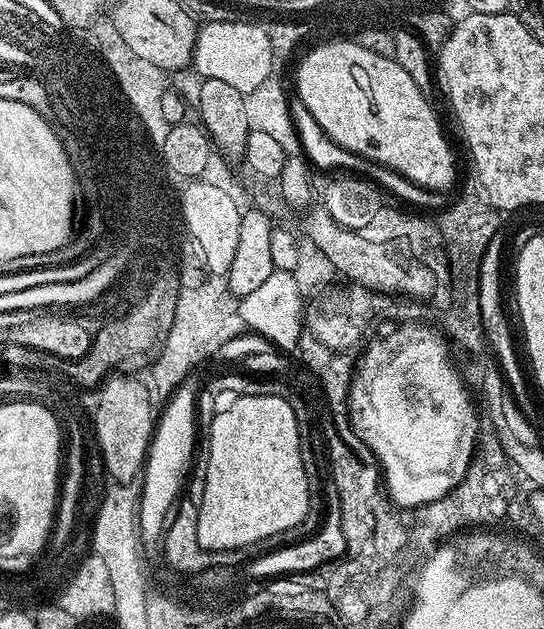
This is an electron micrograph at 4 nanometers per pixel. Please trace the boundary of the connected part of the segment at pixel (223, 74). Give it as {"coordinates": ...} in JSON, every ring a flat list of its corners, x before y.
{"coordinates":[[234,20,206,22,198,29,191,66,201,73,202,79,224,80,231,88,239,88,239,92,246,95,274,73,273,65,275,59,264,25]]}

